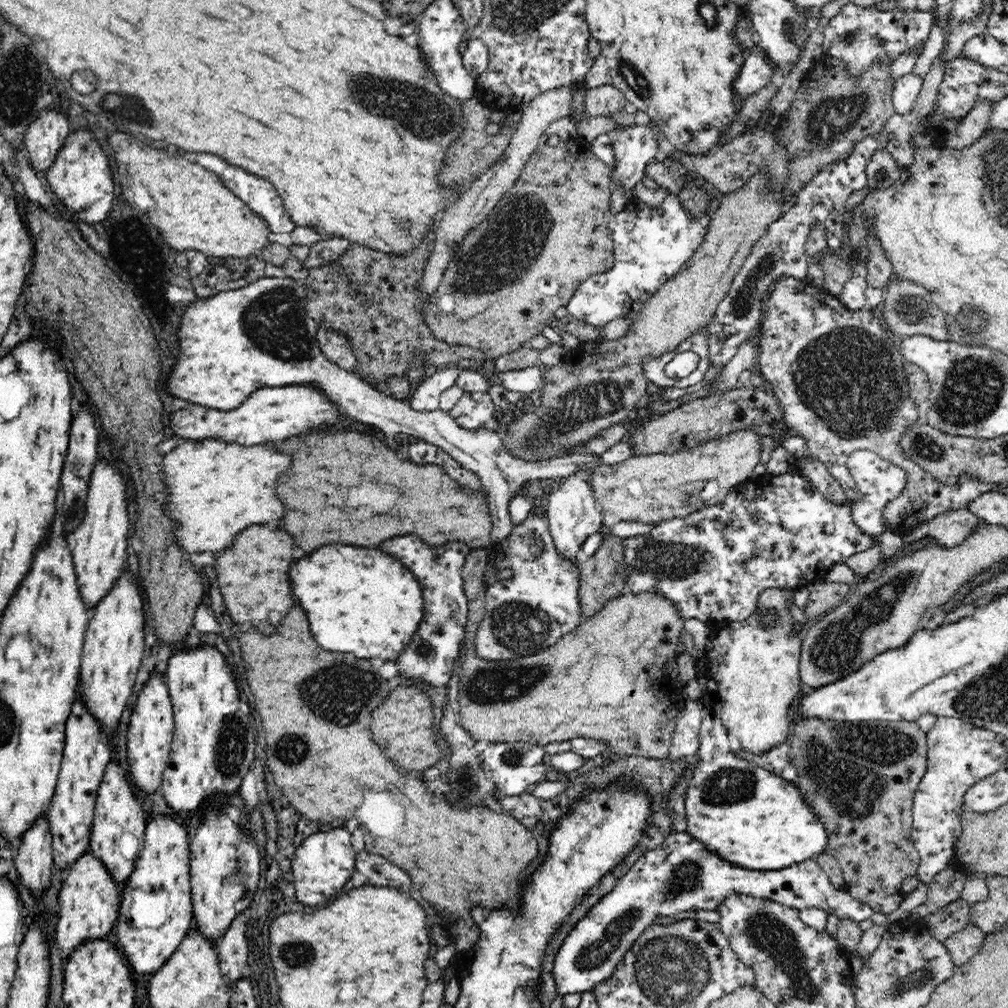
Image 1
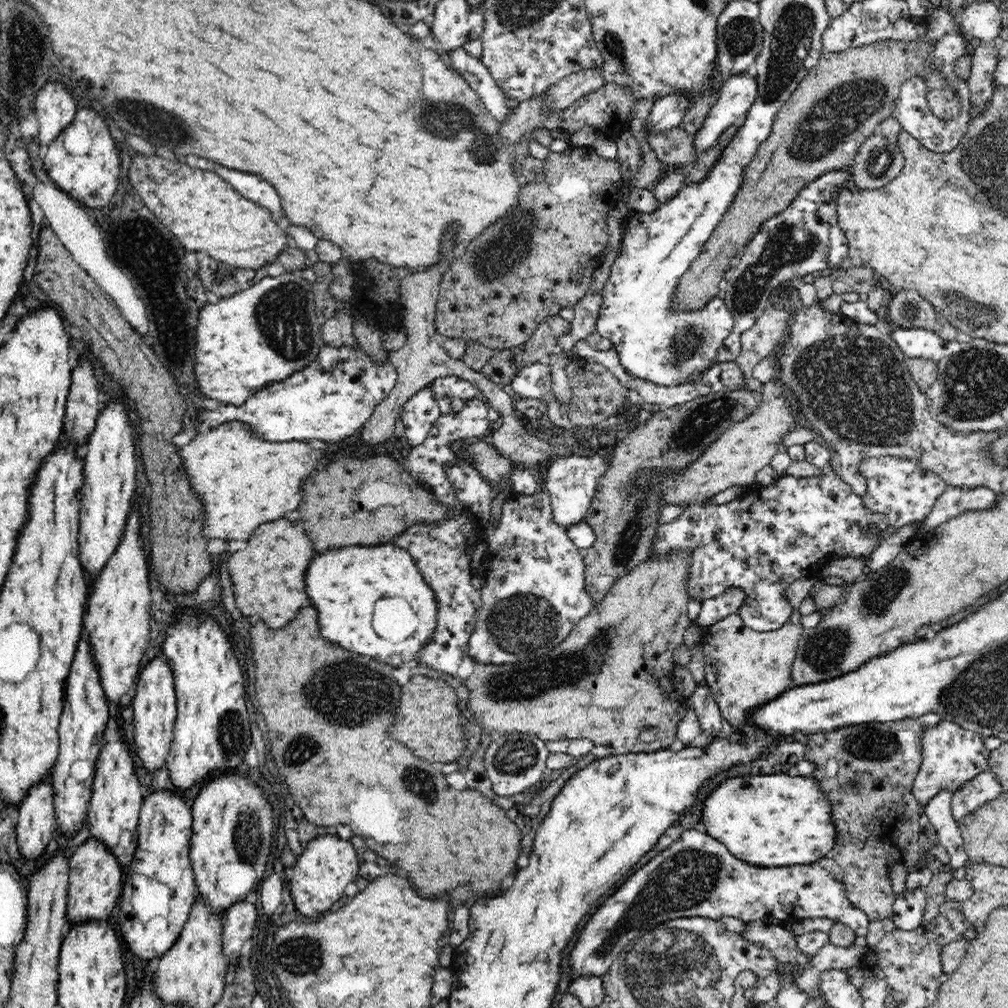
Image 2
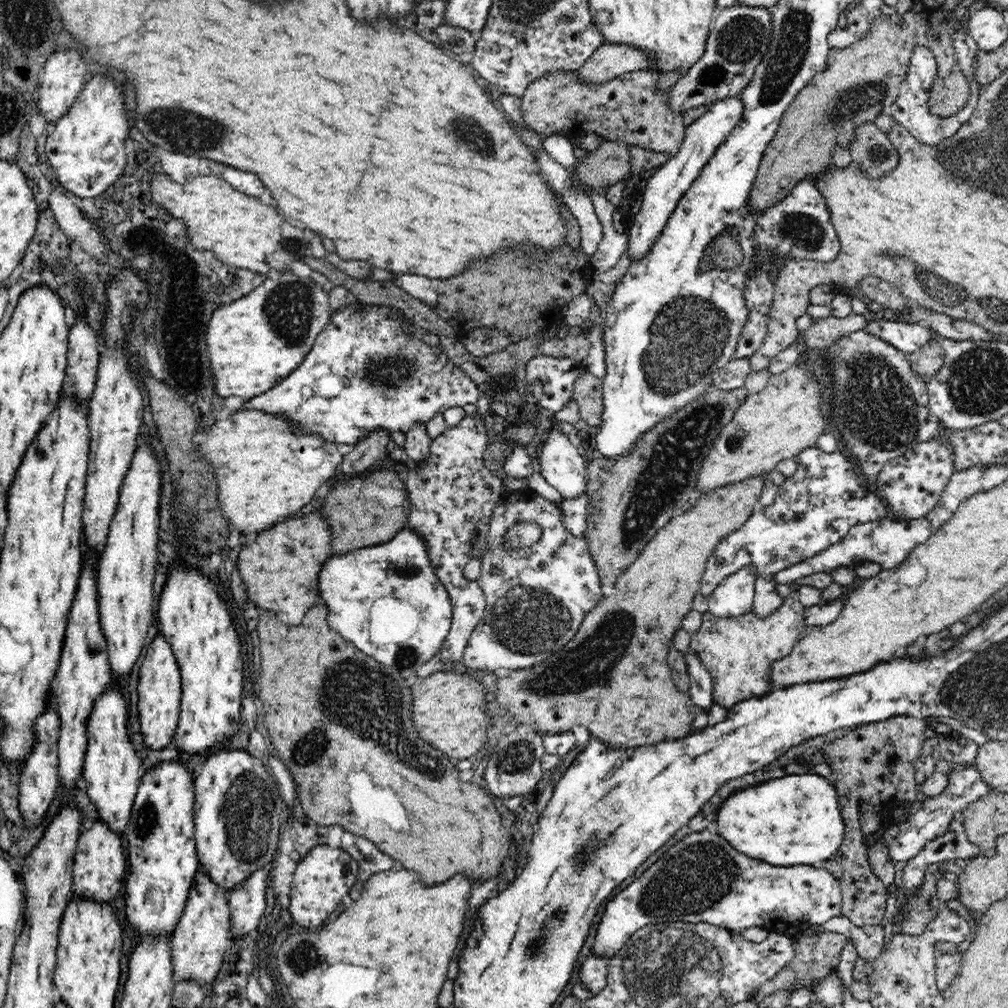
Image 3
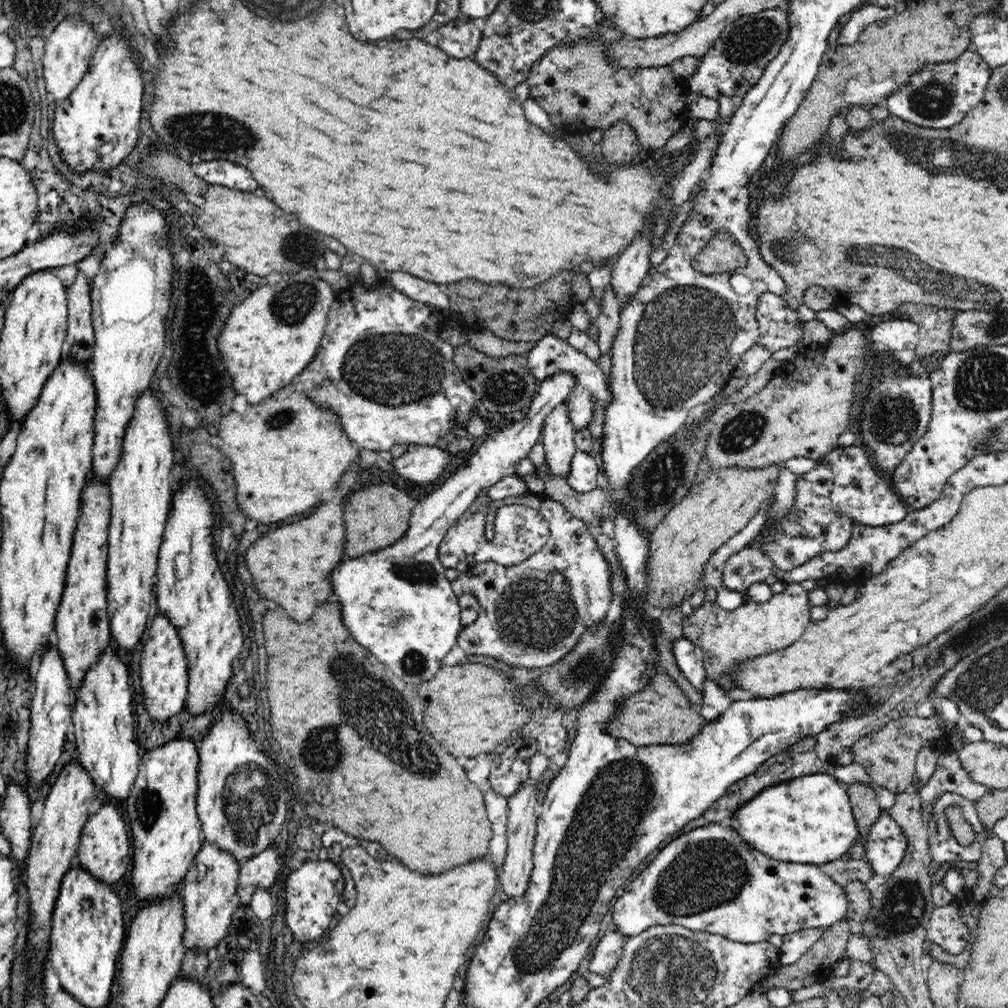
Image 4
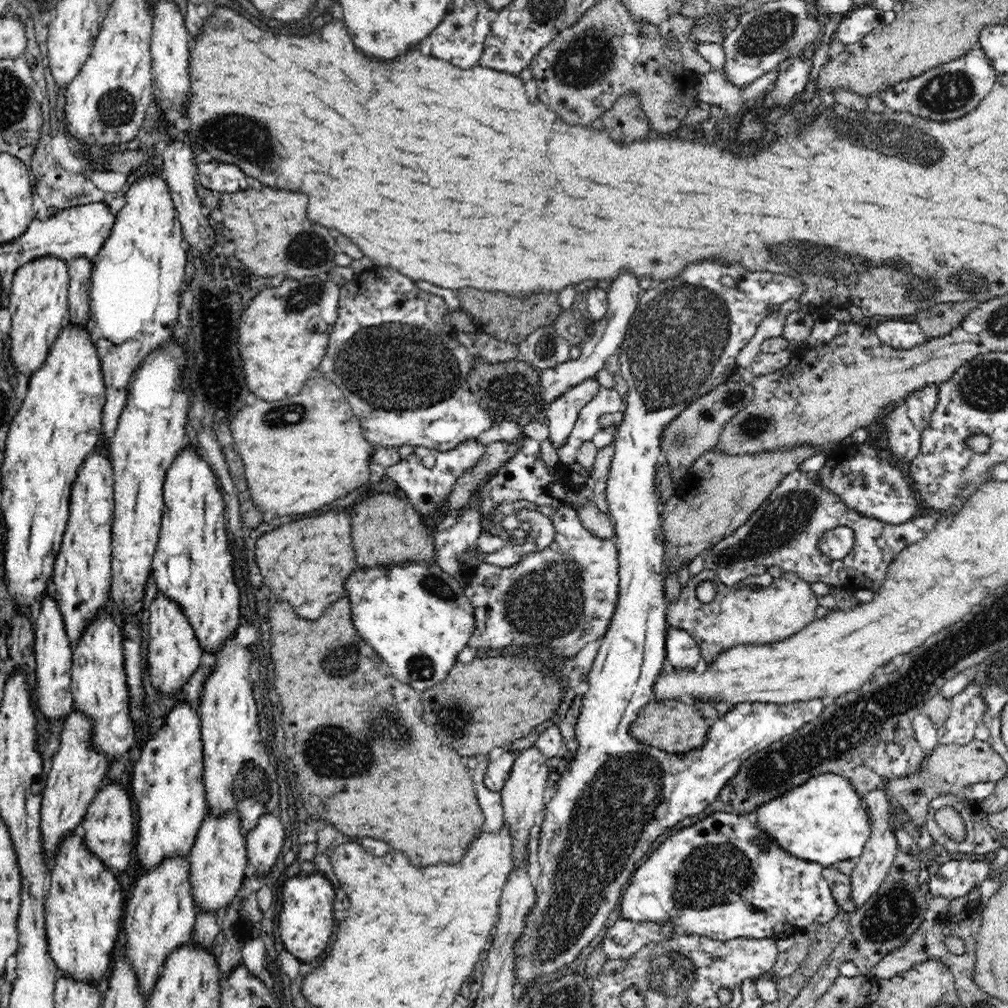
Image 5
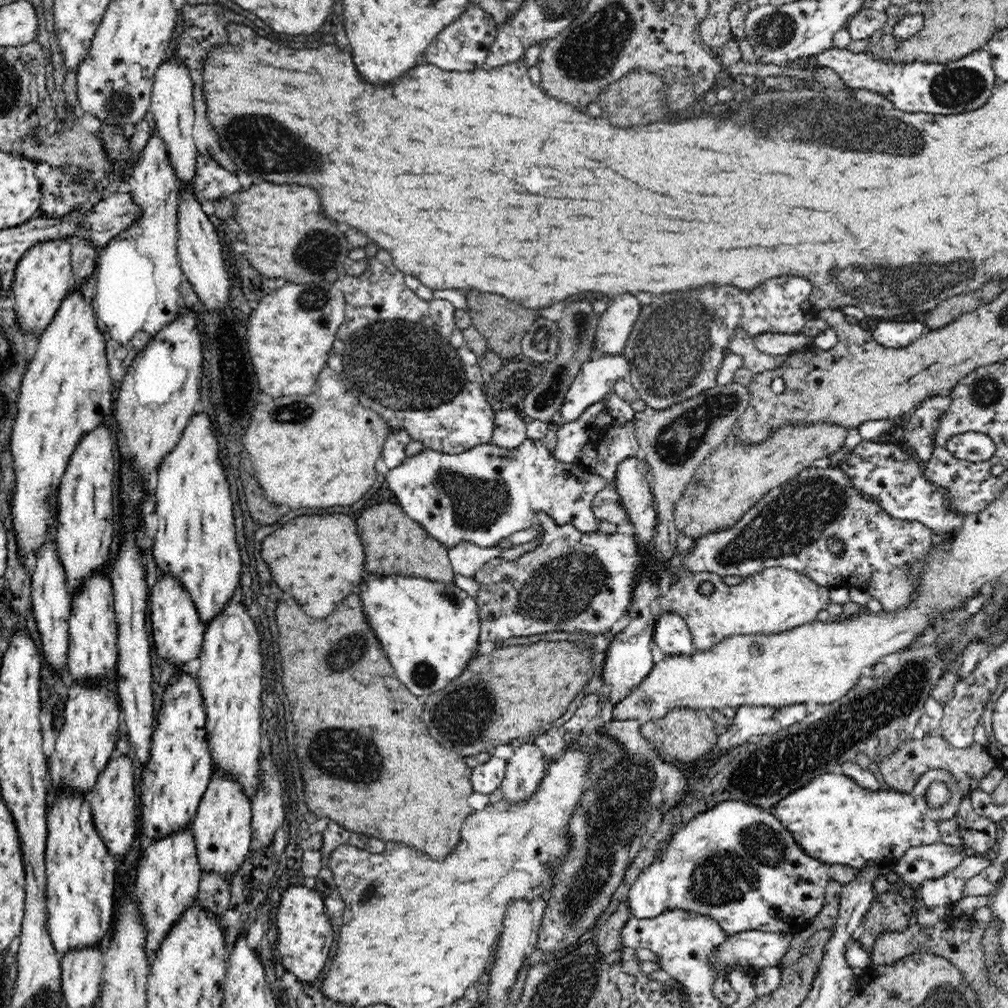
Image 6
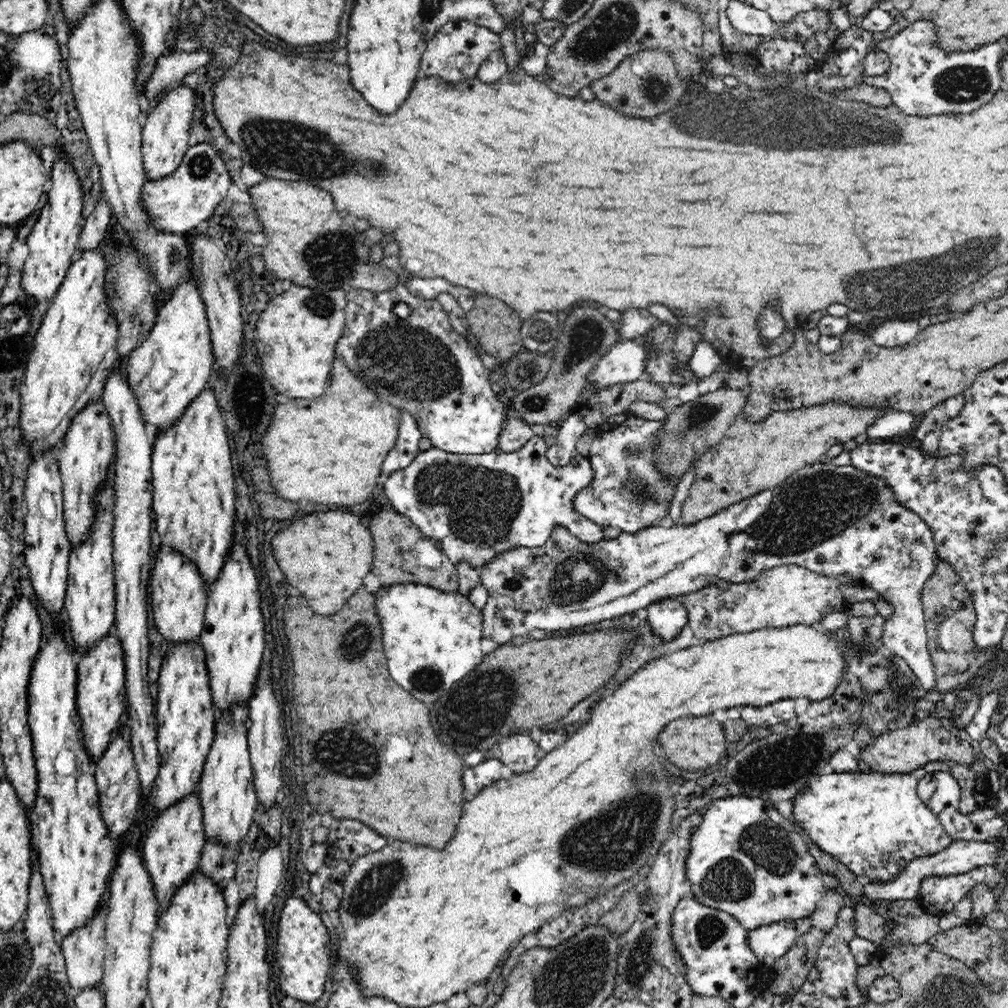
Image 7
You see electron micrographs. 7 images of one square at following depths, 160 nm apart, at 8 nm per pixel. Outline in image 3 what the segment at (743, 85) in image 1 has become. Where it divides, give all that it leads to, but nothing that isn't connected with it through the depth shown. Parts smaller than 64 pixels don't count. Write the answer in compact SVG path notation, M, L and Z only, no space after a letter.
M724 98L709 105L709 110L686 127L686 134L678 152L667 160L657 172L652 172L642 196L642 206L635 216L634 226L627 235L629 259L638 259L650 251L651 244L666 226L682 195L698 179L704 165L714 156L716 149L726 140L730 131L739 123L743 113L743 102L739 98Z

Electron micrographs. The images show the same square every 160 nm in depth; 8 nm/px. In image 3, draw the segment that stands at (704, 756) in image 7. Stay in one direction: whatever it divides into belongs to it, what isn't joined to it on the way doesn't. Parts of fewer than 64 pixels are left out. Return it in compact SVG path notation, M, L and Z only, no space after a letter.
M775 468L755 477L745 478L709 492L698 493L692 508L670 519L658 532L635 561L620 574L612 593L604 597L584 618L578 632L561 650L546 658L542 664L514 670L510 676L498 680L496 700L500 706L520 722L537 728L540 732L571 732L572 728L584 726L591 736L602 739L615 750L630 750L644 745L657 745L690 735L690 724L698 711L689 693L676 688L666 662L672 636L682 628L682 619L692 608L695 596L700 597L700 582L715 545L724 536L742 526L759 504L764 482L771 480L782 484L786 480Z

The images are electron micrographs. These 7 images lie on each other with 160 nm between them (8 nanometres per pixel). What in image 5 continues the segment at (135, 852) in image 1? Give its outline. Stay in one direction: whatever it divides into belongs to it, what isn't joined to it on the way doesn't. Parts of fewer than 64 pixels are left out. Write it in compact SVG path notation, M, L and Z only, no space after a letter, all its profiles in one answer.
M106 614L94 630L84 630L86 634L73 647L71 669L74 712L83 714L89 720L89 744L101 756L124 756L134 744L132 714L130 714L130 690L125 670L125 649L121 627Z

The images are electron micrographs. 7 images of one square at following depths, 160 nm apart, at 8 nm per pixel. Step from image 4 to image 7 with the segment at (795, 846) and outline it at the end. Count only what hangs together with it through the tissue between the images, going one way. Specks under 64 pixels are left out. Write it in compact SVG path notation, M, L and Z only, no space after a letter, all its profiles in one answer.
M932 761L929 762L927 765L922 766L921 769L916 769L912 773L906 774L894 774L894 773L879 773L879 772L863 772L863 771L856 771L856 772L841 772L837 773L834 771L830 774L825 774L822 776L812 777L809 780L810 786L806 785L795 794L794 802L792 802L792 818L795 818L797 824L799 825L798 831L801 832L805 837L806 840L816 844L822 851L825 853L830 854L835 860L840 861L844 866L848 867L856 877L860 879L865 879L867 882L872 881L872 883L888 881L892 878L895 878L912 860L917 860L921 858L921 856L930 856L941 852L944 847L948 846L953 840L948 833L946 833L946 829L942 826L940 819L938 816L930 810L930 808L926 807L926 804L922 802L922 799L918 796L917 793L917 784L921 778L924 778L926 774L930 772L949 772L959 784L959 797L957 800L957 809L960 813L963 814L970 814L972 810L983 809L984 807L988 806L988 800L990 796L994 793L990 790L990 785L988 785L988 781L986 780L986 770L990 769L990 764L987 762L972 764L972 768L966 768L966 765L962 764L955 764L954 761Z

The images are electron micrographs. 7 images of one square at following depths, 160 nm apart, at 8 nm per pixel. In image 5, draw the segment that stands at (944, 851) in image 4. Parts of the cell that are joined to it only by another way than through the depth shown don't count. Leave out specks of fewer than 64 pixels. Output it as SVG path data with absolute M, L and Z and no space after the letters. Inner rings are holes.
M946 794L940 795L938 797L934 797L929 802L929 809L927 810L927 820L925 822L925 828L927 828L931 837L933 838L933 842L935 845L943 846L944 849L948 851L950 854L978 854L978 855L986 855L990 856L991 853L995 853L999 849L1002 849L1002 846L1006 844L1006 840L1004 840L1004 836L1002 833L998 833L996 829L992 828L987 821L987 815L984 813L982 808L980 808L980 804L977 801L972 801L969 798L966 798L964 794ZM941 806L952 806L957 809L963 823L965 824L965 835L961 841L956 841L950 837L949 834L946 834L942 827L936 822L935 812Z

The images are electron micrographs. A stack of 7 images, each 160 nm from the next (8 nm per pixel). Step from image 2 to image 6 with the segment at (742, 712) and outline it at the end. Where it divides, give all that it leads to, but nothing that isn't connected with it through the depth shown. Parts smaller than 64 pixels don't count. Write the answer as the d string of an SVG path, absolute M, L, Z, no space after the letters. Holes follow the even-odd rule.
M770 567L764 570L761 570L760 572L751 574L750 576L747 576L743 581L736 585L726 585L724 581L722 581L721 577L718 574L712 574L711 572L706 571L694 571L694 570L678 570L678 578L675 579L675 584L672 584L664 594L663 597L663 609L662 612L672 612L674 614L677 614L677 616L680 616L683 618L684 621L686 621L686 624L691 632L691 637L693 640L693 646L696 651L702 651L706 652L706 650L709 650L711 647L713 647L717 642L720 642L721 640L724 640L728 637L734 637L738 635L757 635L757 634L778 634L778 633L784 633L785 630L792 630L793 628L796 628L800 625L805 625L806 623L815 621L817 619L817 614L822 611L826 610L828 608L828 604L830 604L830 591L829 587L822 586L816 584L816 582L812 581L810 577L803 576L803 574L800 574L798 572L794 572L794 570L790 570L784 567ZM702 582L712 582L714 585L714 592L709 595L702 595L700 591L698 591L698 588L700 588L700 584Z

